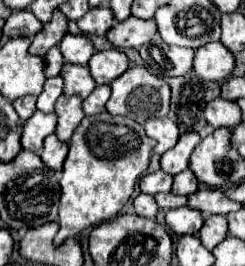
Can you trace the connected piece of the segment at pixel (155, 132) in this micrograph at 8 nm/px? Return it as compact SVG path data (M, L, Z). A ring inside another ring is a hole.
M163 117L163 119L149 119L145 123L145 133L157 141L155 145L155 153L157 155L163 155L167 149L171 149L177 139L179 139L179 129L177 125L169 119L169 117Z

